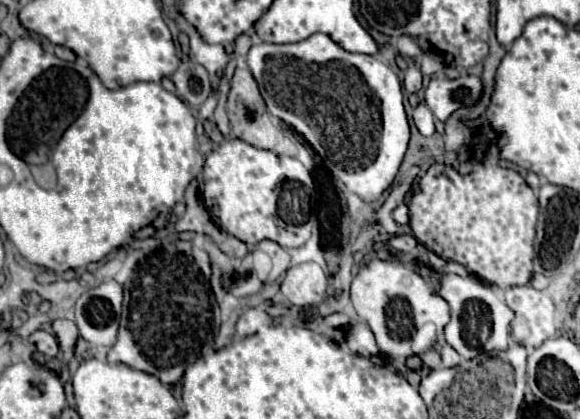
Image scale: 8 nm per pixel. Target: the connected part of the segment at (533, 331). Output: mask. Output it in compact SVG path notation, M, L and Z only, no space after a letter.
M497 285L489 287L515 313L515 319L511 321L511 335L515 343L533 349L549 337L557 335L555 305L543 291L537 291L531 285L507 289Z

